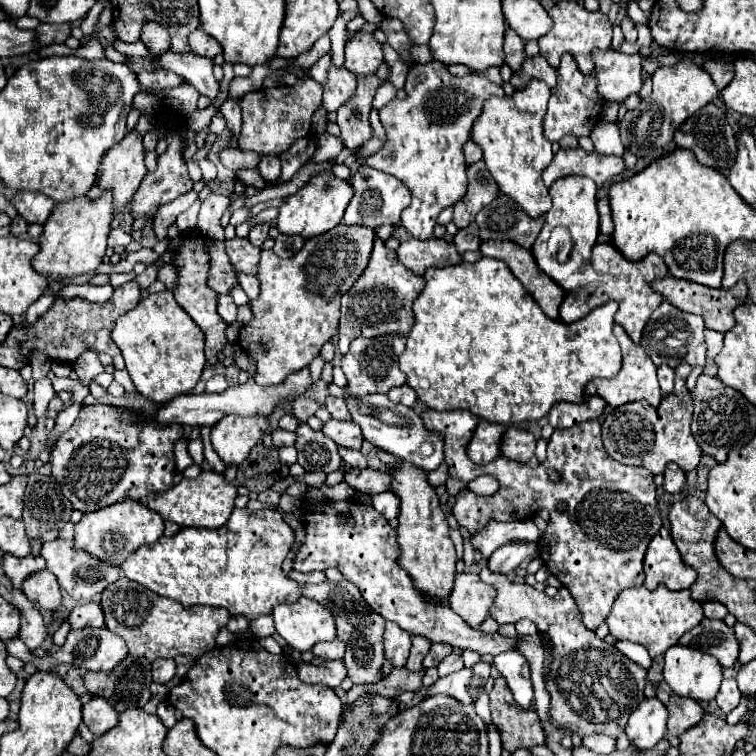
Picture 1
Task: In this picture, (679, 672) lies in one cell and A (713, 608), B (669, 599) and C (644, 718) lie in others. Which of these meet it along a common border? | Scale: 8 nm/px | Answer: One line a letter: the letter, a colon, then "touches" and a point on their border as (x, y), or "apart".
A: apart
B: touches (668, 647)
C: apart

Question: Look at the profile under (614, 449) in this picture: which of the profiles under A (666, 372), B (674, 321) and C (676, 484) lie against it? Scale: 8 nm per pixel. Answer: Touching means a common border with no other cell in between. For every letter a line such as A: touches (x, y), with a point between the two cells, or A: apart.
A: touches (673, 384)
B: touches (683, 362)
C: touches (677, 465)

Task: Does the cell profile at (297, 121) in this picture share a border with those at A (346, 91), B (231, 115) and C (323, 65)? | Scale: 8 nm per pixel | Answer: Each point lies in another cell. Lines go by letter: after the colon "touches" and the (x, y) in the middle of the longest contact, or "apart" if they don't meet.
A: touches (322, 93)
B: touches (241, 117)
C: touches (313, 78)

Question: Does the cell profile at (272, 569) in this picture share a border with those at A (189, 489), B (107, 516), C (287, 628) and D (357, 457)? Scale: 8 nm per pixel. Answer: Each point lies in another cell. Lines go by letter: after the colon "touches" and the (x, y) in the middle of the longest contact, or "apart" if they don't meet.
A: touches (210, 528)
B: touches (140, 547)
C: touches (285, 602)
D: apart

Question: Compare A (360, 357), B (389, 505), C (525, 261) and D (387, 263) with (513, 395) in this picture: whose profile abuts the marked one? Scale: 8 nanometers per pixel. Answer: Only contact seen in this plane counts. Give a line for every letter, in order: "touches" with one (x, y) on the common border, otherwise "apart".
A: touches (398, 361)
B: apart
C: touches (522, 286)
D: touches (412, 305)

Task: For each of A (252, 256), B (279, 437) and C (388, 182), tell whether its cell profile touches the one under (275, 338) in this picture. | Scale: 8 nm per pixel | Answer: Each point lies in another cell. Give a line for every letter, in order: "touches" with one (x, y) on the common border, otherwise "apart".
A: touches (258, 262)
B: apart
C: touches (358, 224)

